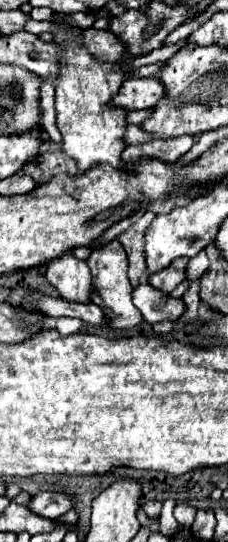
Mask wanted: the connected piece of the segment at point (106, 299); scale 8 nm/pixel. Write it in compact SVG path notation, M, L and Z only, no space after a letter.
M112 240L110 244L92 250L86 262L88 262L88 268L92 270L92 302L104 310L110 322L110 328L120 328L120 330L136 328L142 322L142 316L140 316L140 310L132 304L132 286L126 274L128 262L126 262L126 254L120 248L120 244Z

